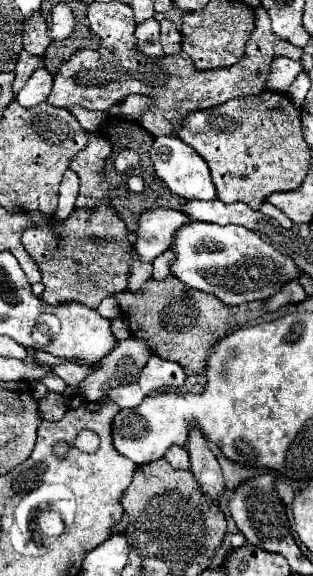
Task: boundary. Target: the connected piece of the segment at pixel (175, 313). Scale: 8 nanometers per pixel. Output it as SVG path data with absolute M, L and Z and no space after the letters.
M166 276L164 280L150 278L140 292L120 292L114 298L122 308L122 316L130 322L130 332L146 340L146 344L156 356L178 362L186 370L186 374L200 374L214 344L220 338L242 328L246 322L256 322L266 314L264 302L226 306L210 294L186 288L174 276Z

